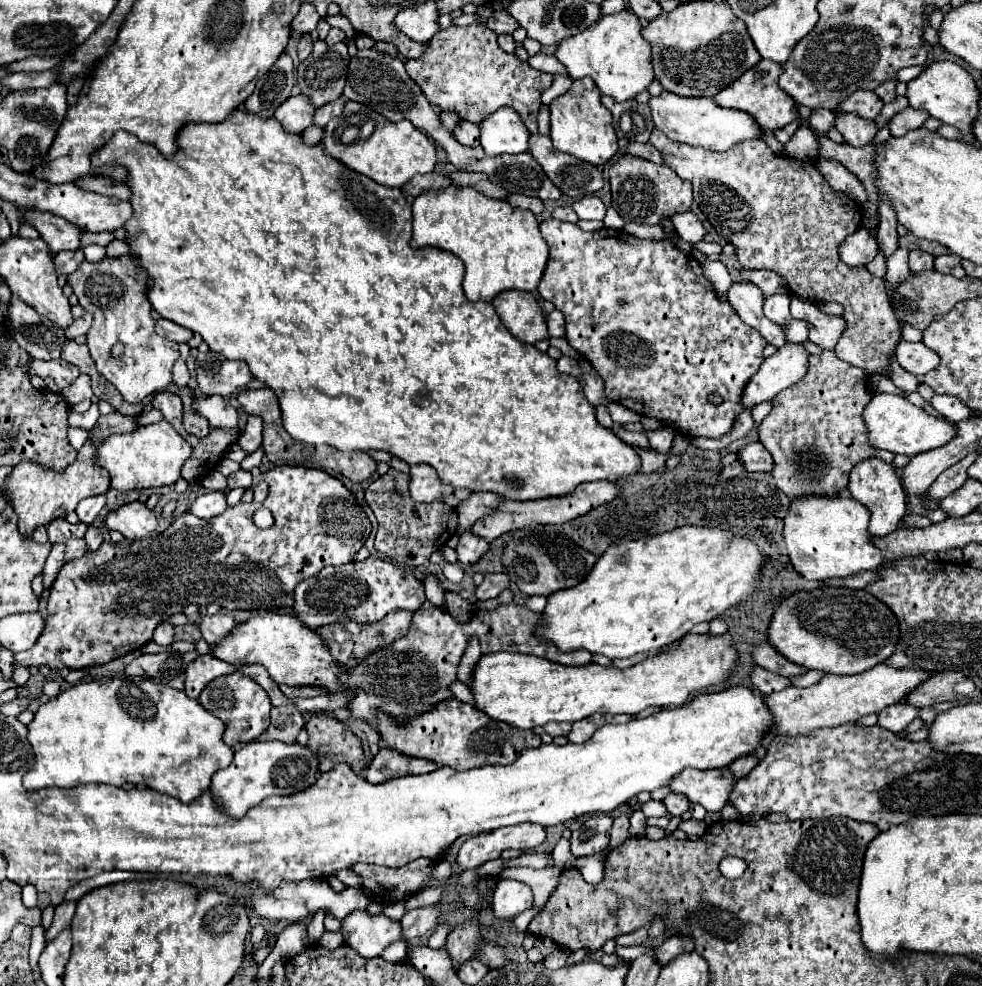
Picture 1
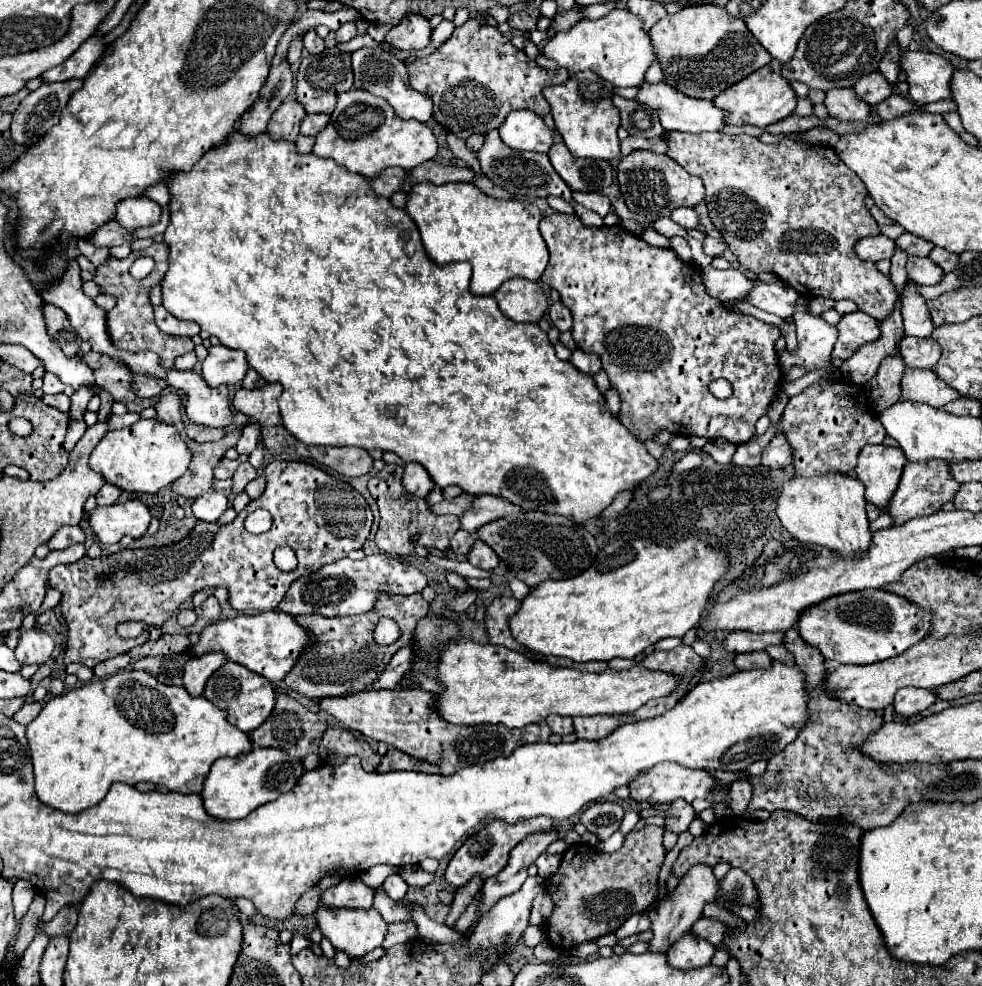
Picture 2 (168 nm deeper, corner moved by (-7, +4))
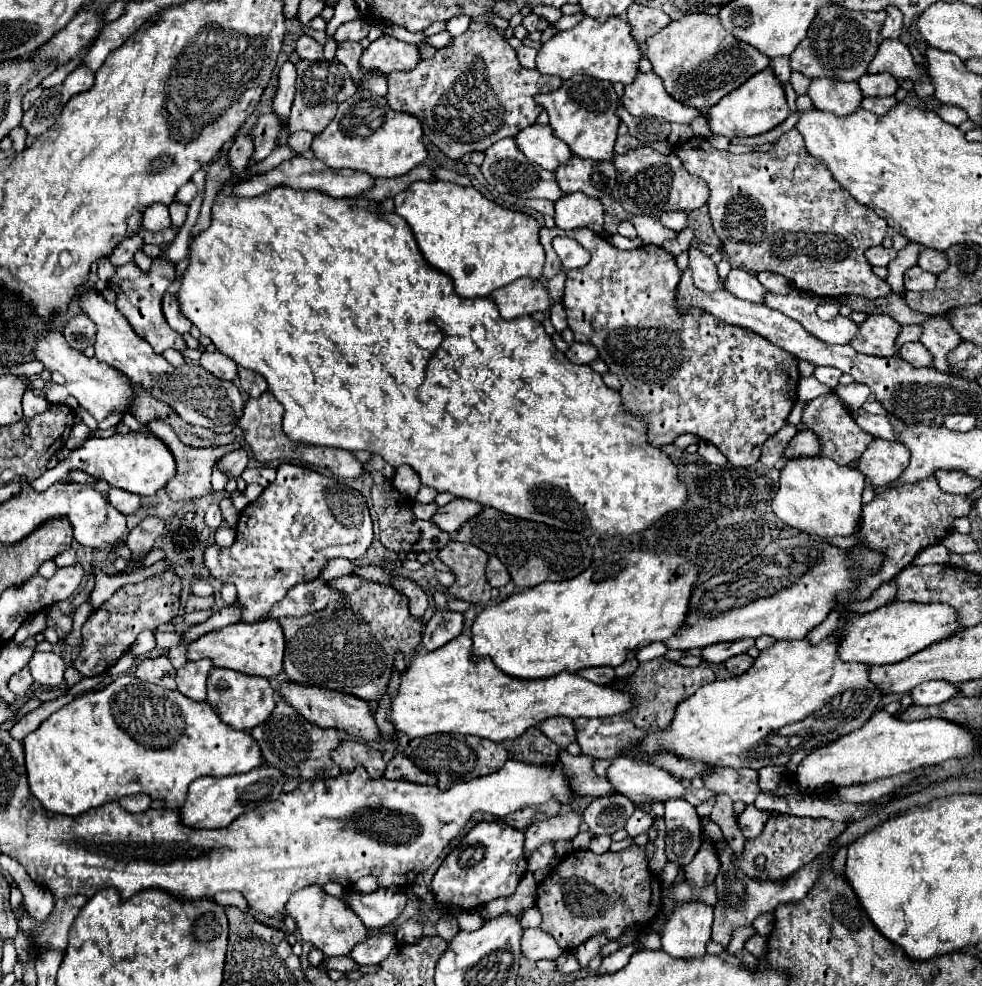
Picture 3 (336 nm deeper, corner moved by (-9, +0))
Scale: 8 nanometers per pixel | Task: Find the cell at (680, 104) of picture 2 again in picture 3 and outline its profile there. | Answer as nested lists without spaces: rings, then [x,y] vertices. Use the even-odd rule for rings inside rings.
[[[637,73],[635,81],[625,87],[625,95],[621,103],[633,115],[647,113],[679,125],[691,125],[693,119],[703,115],[687,105],[679,105],[679,101],[675,101],[663,89],[663,83],[655,73]]]

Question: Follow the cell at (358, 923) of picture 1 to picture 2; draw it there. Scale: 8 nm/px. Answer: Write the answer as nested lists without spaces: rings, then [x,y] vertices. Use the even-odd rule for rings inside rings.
[[[319,905],[313,915],[317,921],[317,927],[321,929],[323,937],[331,941],[333,949],[347,953],[351,959],[357,959],[357,957],[373,951],[375,947],[379,947],[387,933],[387,923],[383,921],[383,917],[379,915],[377,909],[357,911],[357,909],[331,909],[331,907]]]

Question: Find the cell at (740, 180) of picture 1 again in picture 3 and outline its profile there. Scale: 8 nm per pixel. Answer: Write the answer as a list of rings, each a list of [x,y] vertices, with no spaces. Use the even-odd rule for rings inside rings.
[[[797,129],[787,131],[771,151],[753,151],[735,155],[729,151],[715,149],[707,139],[693,137],[673,147],[673,153],[681,159],[683,167],[707,181],[711,195],[707,201],[713,229],[723,243],[729,261],[741,269],[759,273],[771,271],[789,279],[799,291],[813,293],[817,297],[841,297],[861,295],[867,299],[879,299],[891,295],[891,287],[879,279],[865,259],[865,251],[873,245],[881,245],[887,235],[887,221],[881,219],[869,207],[857,203],[839,181],[831,177],[823,161],[815,161],[807,153],[803,135]]]

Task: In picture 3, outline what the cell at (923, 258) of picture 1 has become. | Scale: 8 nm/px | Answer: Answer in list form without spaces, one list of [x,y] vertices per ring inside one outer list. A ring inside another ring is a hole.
[[[917,265],[907,269],[907,273],[905,273],[907,291],[931,291],[931,289],[935,289],[935,283],[937,283],[937,277],[919,269]]]

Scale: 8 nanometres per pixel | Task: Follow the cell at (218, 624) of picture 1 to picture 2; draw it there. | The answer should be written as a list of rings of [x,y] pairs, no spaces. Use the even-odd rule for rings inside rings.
[[[211,595],[207,597],[199,607],[195,607],[195,613],[205,617],[205,619],[211,619],[211,621],[217,621],[219,619],[219,613],[221,613],[221,607],[217,603],[217,599]]]

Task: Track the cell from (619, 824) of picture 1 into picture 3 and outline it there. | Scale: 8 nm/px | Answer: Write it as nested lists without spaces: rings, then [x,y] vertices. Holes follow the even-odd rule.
[[[637,809],[637,811],[631,815],[631,819],[627,821],[627,825],[625,825],[625,829],[627,829],[627,833],[629,833],[631,837],[637,837],[639,833],[649,831],[649,827],[651,827],[651,815],[645,813],[643,809]]]

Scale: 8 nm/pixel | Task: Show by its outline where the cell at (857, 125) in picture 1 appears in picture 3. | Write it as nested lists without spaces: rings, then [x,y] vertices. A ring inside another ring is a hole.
[[[813,79],[809,87],[809,97],[813,99],[815,107],[821,111],[829,111],[835,115],[851,115],[861,107],[863,95],[855,81],[843,83],[835,79]]]

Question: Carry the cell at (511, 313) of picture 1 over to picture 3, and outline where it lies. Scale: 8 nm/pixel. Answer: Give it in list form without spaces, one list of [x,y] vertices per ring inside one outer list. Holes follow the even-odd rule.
[[[517,279],[491,293],[491,299],[497,303],[503,319],[547,311],[551,305],[549,293],[539,279]]]

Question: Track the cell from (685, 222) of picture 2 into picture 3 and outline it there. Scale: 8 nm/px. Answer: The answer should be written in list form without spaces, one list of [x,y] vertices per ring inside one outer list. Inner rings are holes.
[[[667,211],[667,213],[661,213],[661,223],[673,231],[683,231],[687,227],[687,213],[683,211]]]

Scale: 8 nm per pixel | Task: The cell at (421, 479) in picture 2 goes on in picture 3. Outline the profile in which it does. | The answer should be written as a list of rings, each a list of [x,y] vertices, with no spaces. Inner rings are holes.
[[[399,467],[395,477],[393,477],[393,485],[405,497],[415,499],[415,495],[419,493],[419,487],[421,487],[421,479],[419,479],[419,475],[411,467]]]

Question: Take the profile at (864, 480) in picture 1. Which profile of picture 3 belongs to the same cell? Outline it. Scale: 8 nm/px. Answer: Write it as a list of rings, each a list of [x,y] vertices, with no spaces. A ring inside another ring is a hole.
[[[873,439],[861,455],[857,469],[865,475],[873,489],[891,487],[909,465],[909,449],[899,441]]]

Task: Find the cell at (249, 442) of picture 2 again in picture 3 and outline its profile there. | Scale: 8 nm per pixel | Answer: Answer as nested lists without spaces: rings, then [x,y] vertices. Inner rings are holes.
[[[235,449],[219,461],[219,471],[223,471],[227,477],[237,477],[247,467],[247,461],[249,453],[245,449]]]

